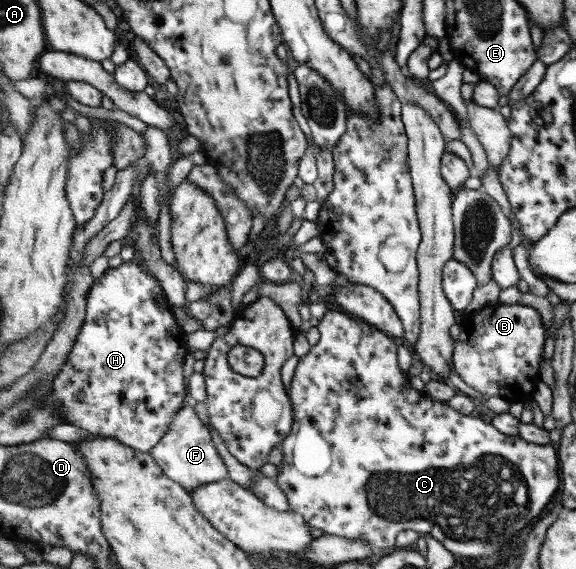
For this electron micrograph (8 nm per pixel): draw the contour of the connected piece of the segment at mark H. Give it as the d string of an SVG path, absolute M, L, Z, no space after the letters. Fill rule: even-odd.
M137 256L132 260L122 262L120 266L114 269L108 269L102 278L96 280L87 296L87 315L81 326L81 333L77 336L73 350L67 356L68 361L62 366L62 372L58 374L58 378L53 382L56 403L58 403L58 407L62 407L62 415L66 417L67 422L70 422L70 425L75 425L92 434L102 434L102 436L114 438L114 440L118 440L140 453L151 453L164 439L164 435L172 427L172 421L176 418L178 412L184 409L184 404L189 400L188 379L184 378L184 363L186 363L187 354L189 353L188 334L176 324L176 318L174 318L174 312L172 312L170 305L171 301L167 299L167 293L164 292L163 285L144 268L142 261Z

